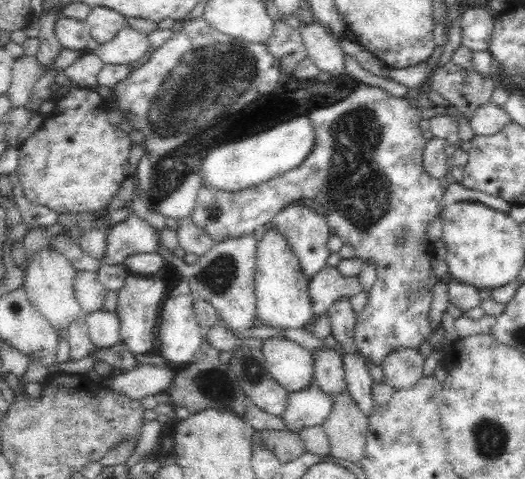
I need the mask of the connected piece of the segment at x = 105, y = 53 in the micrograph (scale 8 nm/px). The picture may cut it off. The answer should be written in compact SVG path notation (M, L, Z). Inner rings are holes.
M132 27L122 28L109 42L100 44L93 52L103 64L131 64L149 48L148 34Z

